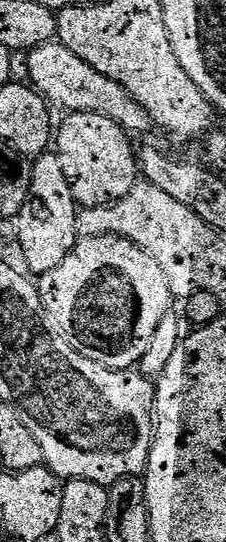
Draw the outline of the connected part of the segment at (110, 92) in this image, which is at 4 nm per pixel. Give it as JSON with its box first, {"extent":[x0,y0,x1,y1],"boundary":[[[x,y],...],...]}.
{"extent":[27,41,123,117],"boundary":[[[60,41],[39,45],[28,52],[27,59],[29,75],[33,78],[32,86],[40,91],[50,104],[62,103],[66,107],[64,110],[69,113],[90,111],[103,116],[109,113],[109,117],[112,117],[111,109],[117,107],[117,91],[123,93],[123,89],[119,89],[119,84],[111,81],[111,77],[99,73],[99,69],[87,65],[83,57],[75,57],[75,53],[71,53],[71,49],[67,49]]]}

